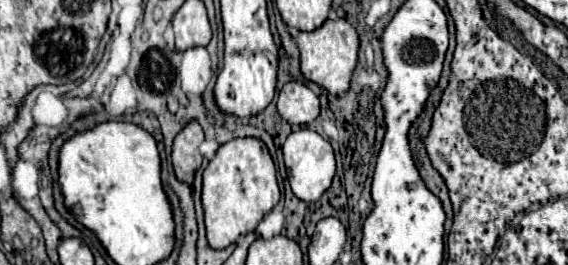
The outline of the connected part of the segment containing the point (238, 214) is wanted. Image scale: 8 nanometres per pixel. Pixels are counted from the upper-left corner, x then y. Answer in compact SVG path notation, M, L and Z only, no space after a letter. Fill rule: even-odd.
M246 137L246 139L232 139L226 145L222 145L216 151L216 157L208 163L208 167L204 169L202 175L202 194L201 201L204 207L204 223L206 223L206 239L208 245L212 249L224 249L232 243L236 243L236 239L240 235L246 235L250 231L254 231L258 227L258 223L262 221L262 217L276 205L280 200L280 189L278 181L276 181L276 169L274 169L274 161L266 149L266 145L262 145L262 141L254 139L254 137ZM234 165L266 165L266 189L262 183L262 191L236 191L238 185L246 185L246 179L240 179L238 175L234 175L232 167Z

